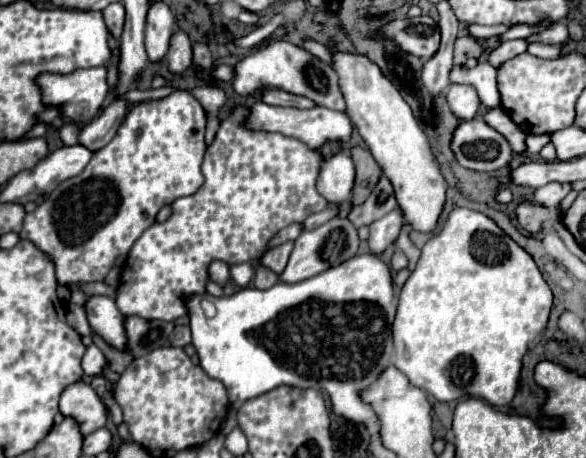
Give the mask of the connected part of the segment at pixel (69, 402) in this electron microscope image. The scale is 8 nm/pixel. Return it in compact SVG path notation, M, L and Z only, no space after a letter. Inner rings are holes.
M74 382L60 396L60 414L70 416L78 422L80 432L86 436L96 428L102 428L108 420L102 400L96 396L90 384Z

